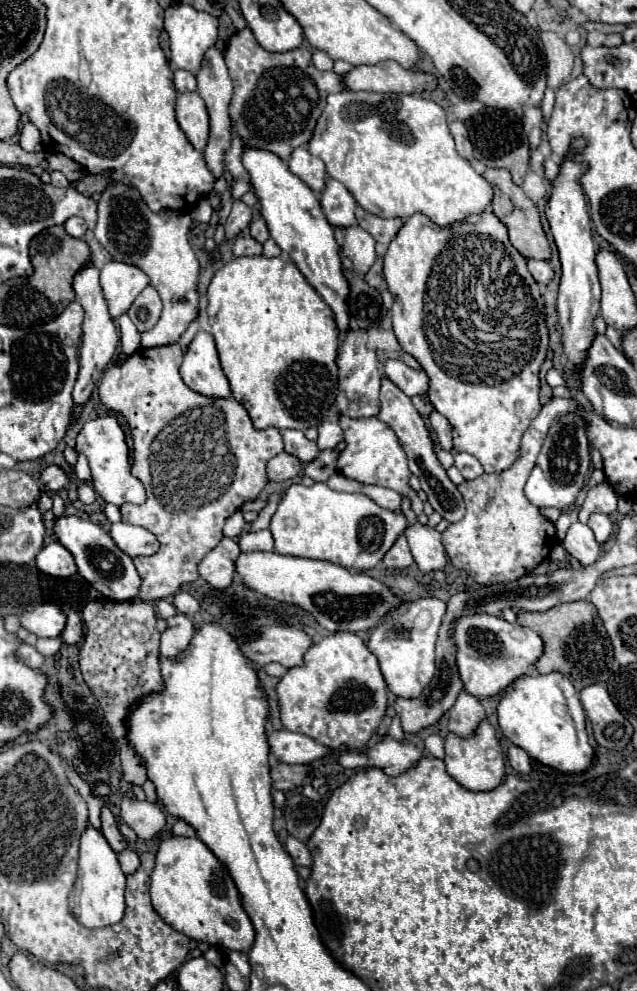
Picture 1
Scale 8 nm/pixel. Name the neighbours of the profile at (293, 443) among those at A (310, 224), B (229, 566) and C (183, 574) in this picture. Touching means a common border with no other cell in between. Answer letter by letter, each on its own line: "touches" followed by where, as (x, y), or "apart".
A: apart
B: apart
C: touches (282, 440)

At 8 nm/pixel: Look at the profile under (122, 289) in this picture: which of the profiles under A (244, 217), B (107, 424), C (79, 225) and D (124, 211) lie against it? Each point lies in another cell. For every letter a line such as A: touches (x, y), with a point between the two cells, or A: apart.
A: apart
B: apart
C: apart
D: touches (133, 265)

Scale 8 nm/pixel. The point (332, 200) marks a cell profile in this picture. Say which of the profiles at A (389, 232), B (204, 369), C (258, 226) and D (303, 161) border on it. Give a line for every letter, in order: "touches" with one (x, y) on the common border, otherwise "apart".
A: touches (355, 215)
B: apart
C: apart
D: touches (324, 186)

